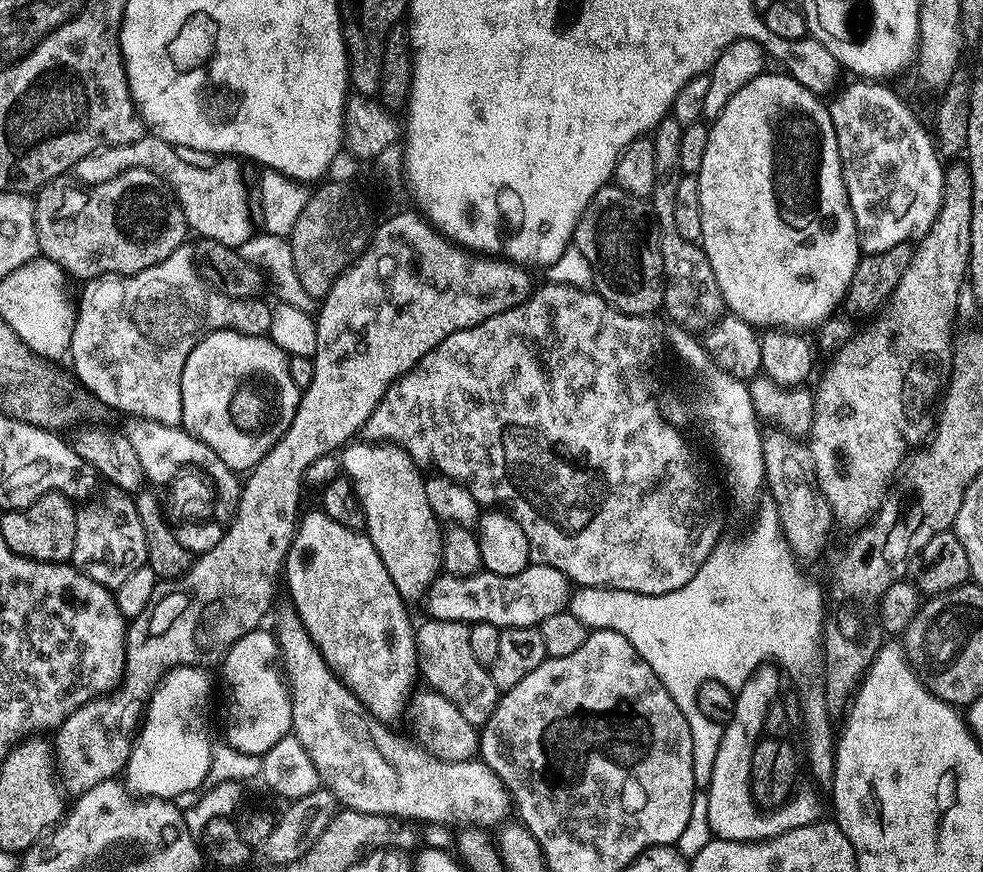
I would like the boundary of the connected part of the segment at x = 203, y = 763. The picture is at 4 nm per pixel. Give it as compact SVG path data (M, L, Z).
M181 664L168 669L159 684L151 689L142 717L144 729L135 733L132 753L122 773L129 793L140 798L175 801L195 788L203 789L208 779L214 745L208 729L208 707L212 700L212 680L205 669Z

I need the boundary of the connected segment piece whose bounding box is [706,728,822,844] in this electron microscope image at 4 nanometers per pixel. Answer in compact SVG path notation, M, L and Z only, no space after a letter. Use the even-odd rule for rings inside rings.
M736 728L736 732L724 732L722 742L718 742L718 754L714 757L714 774L710 774L706 789L709 825L712 827L713 837L717 840L733 840L743 844L772 840L775 836L781 836L800 826L815 824L821 819L820 796L808 788L801 787L778 808L765 810L756 803L756 797L752 794L752 759L756 743L760 739L756 735L756 728Z

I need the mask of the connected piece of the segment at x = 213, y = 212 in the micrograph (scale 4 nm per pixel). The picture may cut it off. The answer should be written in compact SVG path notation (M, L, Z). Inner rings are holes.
M146 134L129 144L100 148L96 152L86 154L86 158L76 163L74 176L80 179L77 181L81 185L91 186L110 182L110 178L131 168L150 170L172 187L172 193L175 194L184 211L184 217L188 220L189 229L195 235L197 232L198 235L205 236L208 242L237 249L254 235L254 228L248 214L248 192L244 189L244 180L232 164L235 163L216 162L210 168L187 165L178 158L172 145L162 138Z

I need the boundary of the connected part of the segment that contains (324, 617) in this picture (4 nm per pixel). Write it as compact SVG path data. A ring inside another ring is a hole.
M315 510L316 512L305 511L299 517L296 533L292 536L292 545L288 547L288 556L284 560L282 569L283 579L288 579L288 592L292 595L292 604L295 615L303 624L308 636L311 637L312 643L320 651L320 656L327 662L328 667L344 681L354 695L360 699L365 709L371 715L377 718L389 718L388 716L396 716L402 712L406 706L406 699L409 697L408 692L414 678L417 679L418 669L416 667L416 638L414 635L414 624L408 621L408 612L404 609L406 600L398 594L398 590L394 586L394 582L390 582L390 574L386 570L386 566L382 566L382 558L378 558L378 550L374 550L374 546L370 542L370 538L363 531L355 528L347 528L326 515L323 510Z

